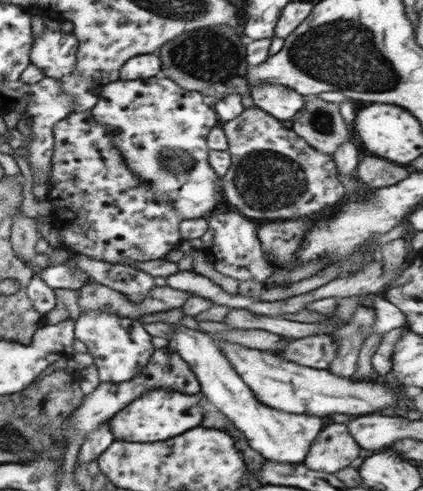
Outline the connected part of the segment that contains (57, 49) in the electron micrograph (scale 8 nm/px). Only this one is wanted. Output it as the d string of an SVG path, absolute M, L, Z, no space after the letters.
M44 27L43 34L34 38L29 51L30 64L34 64L49 78L60 79L76 67L77 37Z

